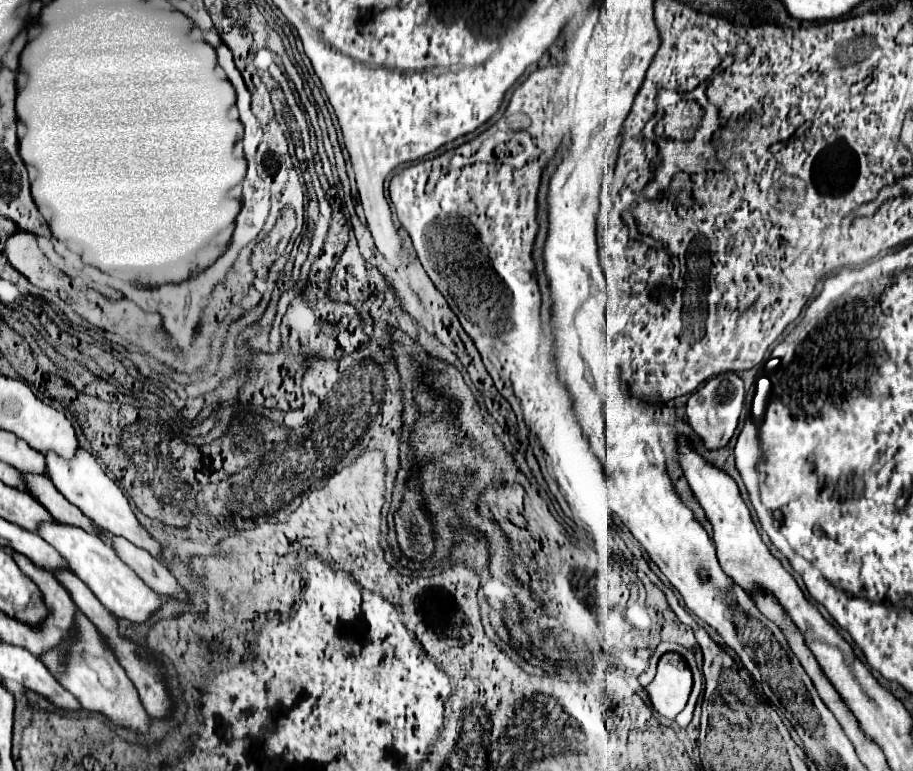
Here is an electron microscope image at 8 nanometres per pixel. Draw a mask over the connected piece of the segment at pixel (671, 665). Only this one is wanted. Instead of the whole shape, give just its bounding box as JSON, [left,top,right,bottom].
[645,653,691,719]

